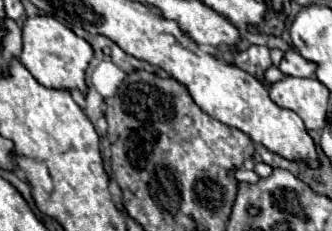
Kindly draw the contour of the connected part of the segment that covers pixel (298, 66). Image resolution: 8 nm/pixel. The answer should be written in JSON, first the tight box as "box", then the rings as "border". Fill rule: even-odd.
{"box":[278,49,316,77],"border":[[[294,49],[284,53],[284,57],[282,57],[278,67],[280,67],[280,71],[284,75],[292,75],[292,77],[314,77],[314,71],[316,71],[316,65],[312,61],[306,61]]]}

